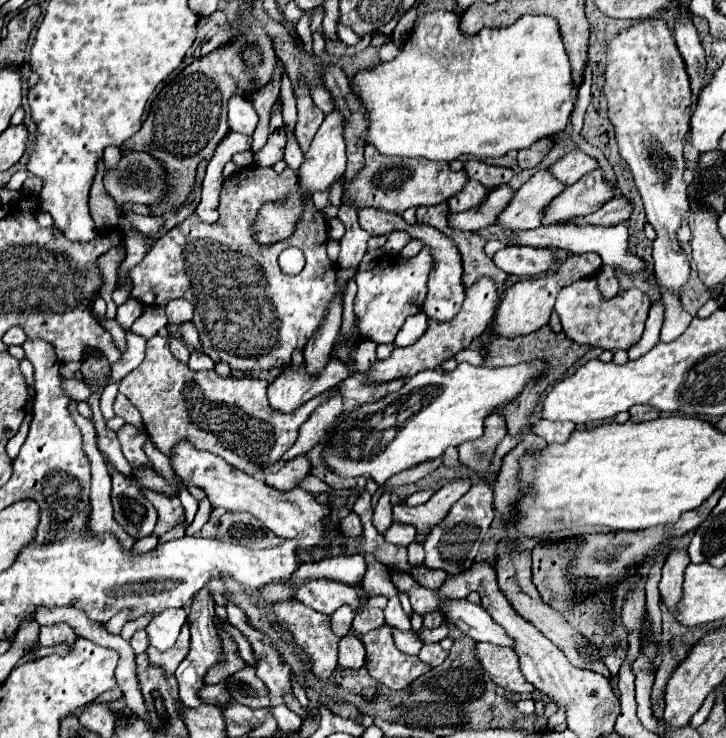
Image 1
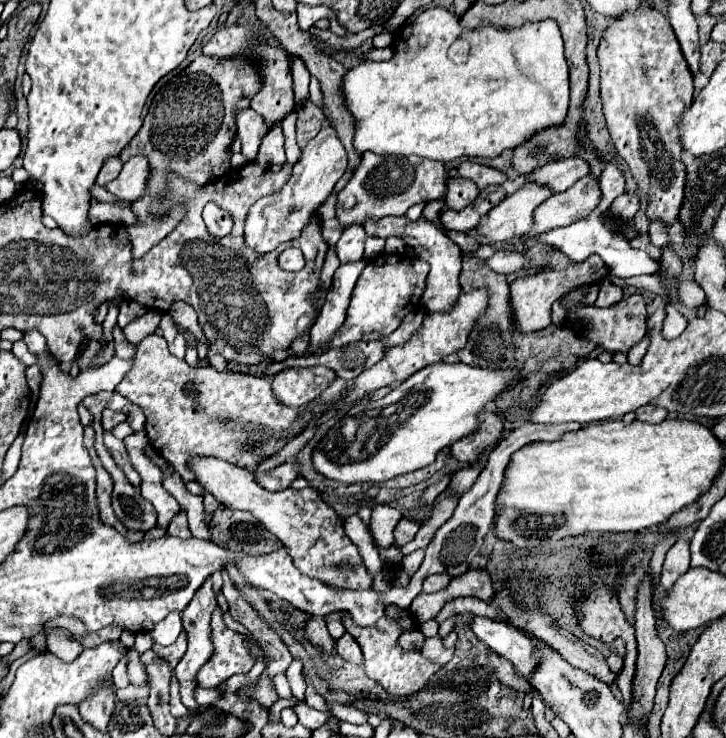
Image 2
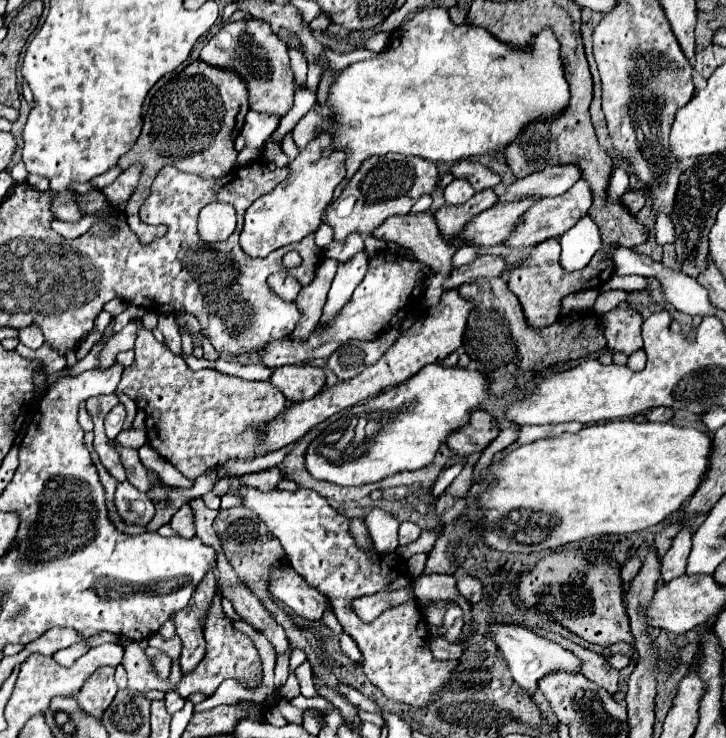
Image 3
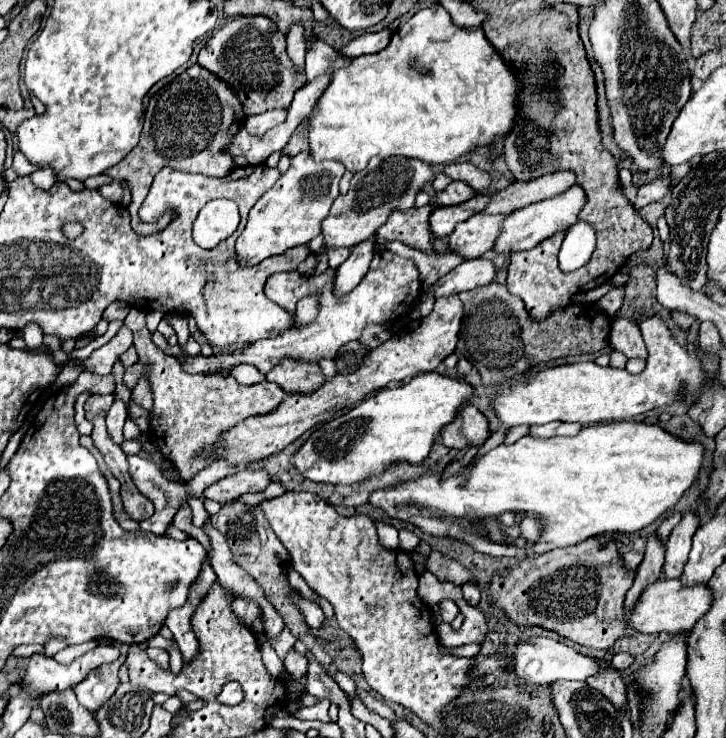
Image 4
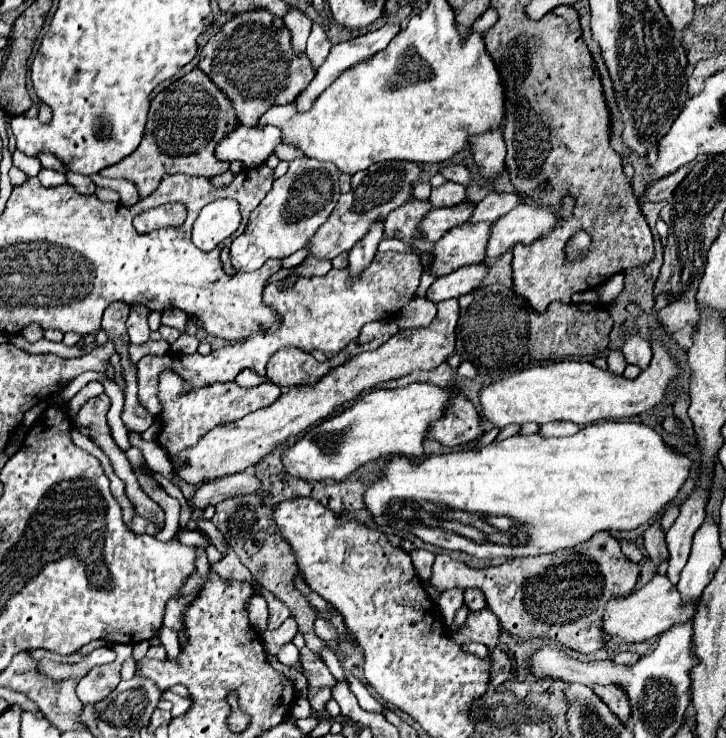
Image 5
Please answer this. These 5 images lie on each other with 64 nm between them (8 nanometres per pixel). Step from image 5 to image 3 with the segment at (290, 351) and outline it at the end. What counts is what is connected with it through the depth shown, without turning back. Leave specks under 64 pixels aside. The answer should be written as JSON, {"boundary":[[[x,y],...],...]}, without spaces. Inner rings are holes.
{"boundary":[[[310,364],[282,366],[274,370],[270,382],[286,396],[288,402],[296,404],[320,394],[326,386],[326,374],[322,368],[314,368]]]}

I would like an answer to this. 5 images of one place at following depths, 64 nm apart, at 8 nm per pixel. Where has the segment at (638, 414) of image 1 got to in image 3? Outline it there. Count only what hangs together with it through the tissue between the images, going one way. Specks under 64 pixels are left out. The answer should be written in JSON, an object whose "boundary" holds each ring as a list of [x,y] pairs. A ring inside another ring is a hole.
{"boundary":[[[656,407],[650,409],[645,417],[649,422],[668,422],[673,416],[673,410],[667,407]]]}

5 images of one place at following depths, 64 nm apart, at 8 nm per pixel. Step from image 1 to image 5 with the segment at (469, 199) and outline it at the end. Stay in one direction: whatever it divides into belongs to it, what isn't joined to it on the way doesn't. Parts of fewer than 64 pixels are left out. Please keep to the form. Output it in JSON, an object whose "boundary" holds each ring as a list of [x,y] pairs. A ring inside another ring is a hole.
{"boundary":[[[446,182],[444,186],[434,188],[432,196],[430,196],[430,202],[436,208],[440,208],[440,206],[456,206],[456,204],[460,204],[464,200],[466,200],[466,186],[456,184],[456,182]]]}

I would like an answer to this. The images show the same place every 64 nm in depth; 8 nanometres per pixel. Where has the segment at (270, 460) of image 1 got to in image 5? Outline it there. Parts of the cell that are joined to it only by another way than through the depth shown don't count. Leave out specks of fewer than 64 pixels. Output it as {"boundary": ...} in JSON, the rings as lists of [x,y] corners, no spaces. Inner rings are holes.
{"boundary":[[[132,306],[130,316],[126,320],[126,330],[130,336],[132,344],[146,344],[150,340],[150,328],[148,328],[148,318],[150,310],[142,308],[142,306]],[[164,370],[158,378],[158,398],[162,412],[156,418],[162,426],[156,436],[156,444],[162,446],[170,458],[176,458],[184,448],[198,444],[198,440],[202,440],[212,428],[236,422],[260,408],[268,408],[282,394],[282,390],[272,382],[264,382],[254,388],[240,388],[236,382],[216,382],[204,388],[190,388],[188,392],[184,392],[184,388],[186,380],[174,370]]]}

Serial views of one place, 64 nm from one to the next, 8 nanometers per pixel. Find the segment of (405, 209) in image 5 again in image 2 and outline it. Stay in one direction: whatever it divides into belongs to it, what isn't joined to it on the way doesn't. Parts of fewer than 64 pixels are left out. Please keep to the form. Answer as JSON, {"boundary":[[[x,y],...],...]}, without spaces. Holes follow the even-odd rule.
{"boundary":[[[386,216],[380,220],[368,218],[368,220],[364,220],[362,226],[364,226],[368,236],[380,236],[380,238],[400,236],[400,238],[404,238],[406,244],[412,246],[416,250],[416,254],[422,256],[430,264],[430,272],[426,278],[426,292],[422,296],[422,304],[424,304],[426,312],[446,314],[454,308],[454,304],[458,302],[458,296],[462,294],[462,288],[458,282],[458,276],[462,272],[462,256],[460,256],[460,248],[448,236],[444,236],[444,232],[438,226],[434,226],[422,218],[418,218],[416,222],[410,222],[406,216],[402,216],[402,218],[400,216]]]}

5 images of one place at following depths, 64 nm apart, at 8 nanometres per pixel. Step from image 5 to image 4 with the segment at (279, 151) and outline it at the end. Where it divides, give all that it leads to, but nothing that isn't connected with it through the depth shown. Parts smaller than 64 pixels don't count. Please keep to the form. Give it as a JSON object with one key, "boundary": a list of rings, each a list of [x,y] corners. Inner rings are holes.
{"boundary":[[[304,120],[304,122],[294,130],[294,134],[290,136],[290,140],[288,140],[286,148],[282,150],[282,154],[296,156],[298,152],[308,150],[308,138],[306,138],[306,134],[308,134],[308,124],[306,124],[306,120]]]}

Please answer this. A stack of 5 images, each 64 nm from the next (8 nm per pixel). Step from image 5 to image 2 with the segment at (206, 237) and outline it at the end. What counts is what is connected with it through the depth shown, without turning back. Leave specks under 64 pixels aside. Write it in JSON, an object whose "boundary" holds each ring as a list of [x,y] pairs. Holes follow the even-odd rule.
{"boundary":[[[208,202],[202,210],[202,218],[206,222],[206,228],[210,232],[214,232],[216,236],[226,236],[232,228],[232,218],[228,216],[228,212],[224,212],[218,204]]]}

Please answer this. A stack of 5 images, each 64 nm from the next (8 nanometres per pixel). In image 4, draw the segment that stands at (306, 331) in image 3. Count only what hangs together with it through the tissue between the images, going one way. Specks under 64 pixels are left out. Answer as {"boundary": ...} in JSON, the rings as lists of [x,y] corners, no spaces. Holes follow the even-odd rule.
{"boundary":[[[308,294],[296,304],[296,328],[302,328],[316,320],[320,310],[320,294]]]}

